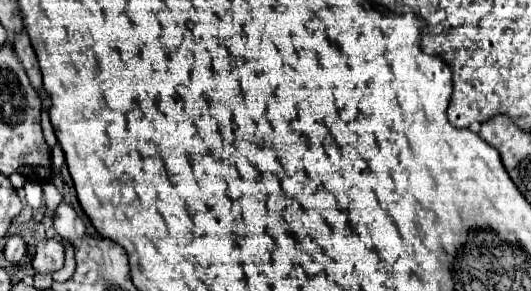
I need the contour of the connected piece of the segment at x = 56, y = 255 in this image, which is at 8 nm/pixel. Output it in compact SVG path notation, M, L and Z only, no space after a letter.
M45 240L37 246L33 258L33 270L37 274L53 274L63 268L65 250L57 240Z

